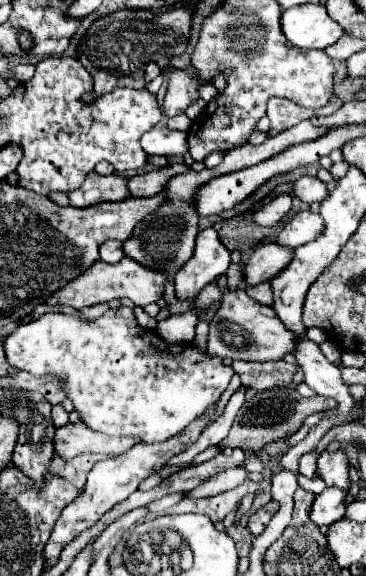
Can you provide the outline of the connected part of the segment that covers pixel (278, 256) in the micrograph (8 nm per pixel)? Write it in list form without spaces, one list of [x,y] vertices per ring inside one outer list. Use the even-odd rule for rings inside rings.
[[[275,242],[271,244],[261,244],[259,248],[253,250],[251,260],[243,266],[243,280],[247,286],[255,286],[259,282],[271,280],[285,264],[289,264],[291,250],[283,248]]]

